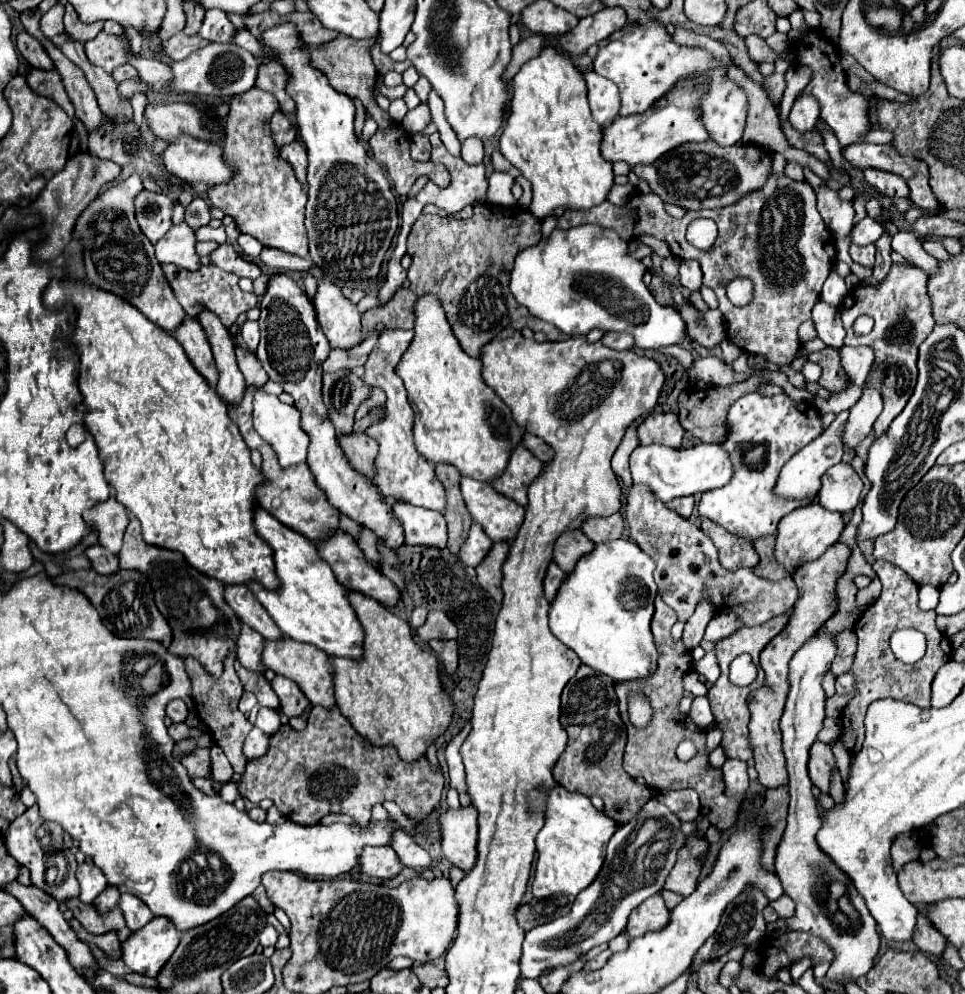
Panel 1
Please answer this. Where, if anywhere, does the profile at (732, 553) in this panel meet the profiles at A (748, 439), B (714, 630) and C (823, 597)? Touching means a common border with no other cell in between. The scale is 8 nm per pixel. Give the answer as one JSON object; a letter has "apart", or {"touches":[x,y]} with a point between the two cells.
{"A":{"touches":[726,529]},"B":"apart","C":"apart"}

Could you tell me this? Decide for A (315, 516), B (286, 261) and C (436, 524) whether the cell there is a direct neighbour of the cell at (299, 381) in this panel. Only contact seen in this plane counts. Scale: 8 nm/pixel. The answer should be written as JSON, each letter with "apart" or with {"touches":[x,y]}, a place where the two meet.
{"A":{"touches":[321,488]},"B":{"touches":[280,272]},"C":{"touches":[399,521]}}

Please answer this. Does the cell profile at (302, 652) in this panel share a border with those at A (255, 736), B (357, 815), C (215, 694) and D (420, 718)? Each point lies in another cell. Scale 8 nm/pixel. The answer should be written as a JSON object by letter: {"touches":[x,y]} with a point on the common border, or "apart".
{"A":"apart","B":{"touches":[322,705]},"C":"apart","D":{"touches":[332,678]}}

